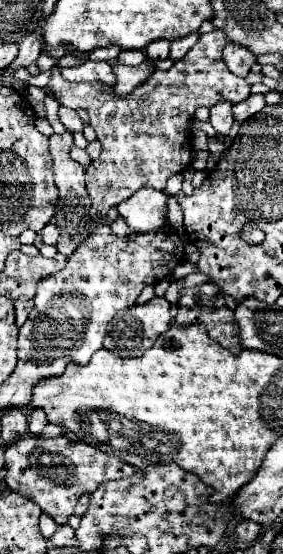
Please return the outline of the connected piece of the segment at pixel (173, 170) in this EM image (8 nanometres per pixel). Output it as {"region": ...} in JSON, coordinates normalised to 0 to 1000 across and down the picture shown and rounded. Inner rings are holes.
{"region":[[[788,54],[710,61],[696,79],[618,112],[604,126],[548,126],[519,148],[484,155],[449,177],[406,177],[399,155],[364,148],[237,148],[208,134],[208,119],[180,123],[173,155],[187,159],[201,184],[251,199],[300,195],[322,227],[343,238],[343,253],[364,264],[357,282],[300,307],[307,350],[322,357],[314,386],[336,401],[364,401],[385,375],[449,361],[505,336],[583,343],[590,325],[675,296],[682,267],[661,238],[668,217],[703,191],[746,195],[781,181],[837,188],[887,170],[880,152],[866,152],[859,141],[802,130],[781,105],[795,79]]]}

